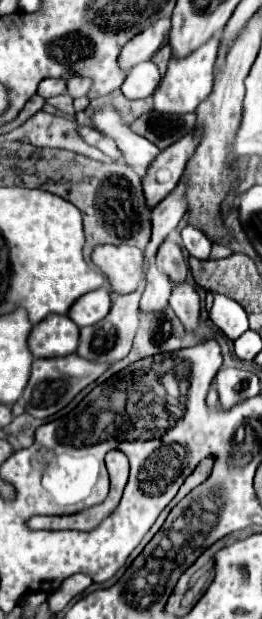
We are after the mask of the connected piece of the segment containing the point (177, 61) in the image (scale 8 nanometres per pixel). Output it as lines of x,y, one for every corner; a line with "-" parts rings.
213,36
205,44
201,44
197,50
193,50
185,58
171,58
167,72
161,80
161,86
153,92
153,106
157,112
163,114
187,114
195,112
197,106
211,94
213,90
213,66
215,56
219,48
219,38

